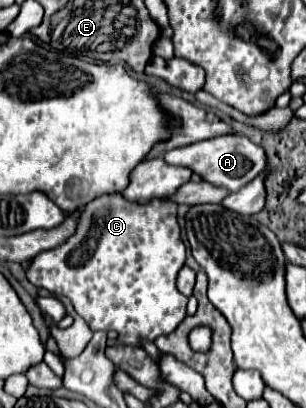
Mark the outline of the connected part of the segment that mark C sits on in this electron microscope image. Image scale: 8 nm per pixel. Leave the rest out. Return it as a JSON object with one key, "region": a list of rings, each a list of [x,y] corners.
{"region":[[[118,192],[116,194],[110,194],[110,196],[100,196],[98,200],[92,200],[88,206],[82,208],[82,216],[80,216],[80,226],[78,226],[78,232],[74,236],[70,236],[70,240],[66,240],[66,244],[62,244],[60,248],[54,248],[54,250],[44,250],[40,252],[34,260],[32,260],[32,266],[28,268],[26,276],[28,280],[34,284],[34,286],[42,286],[46,288],[52,296],[58,296],[58,298],[68,298],[72,302],[72,308],[76,310],[78,316],[82,316],[86,320],[86,324],[90,326],[92,332],[96,330],[114,330],[118,332],[118,342],[120,344],[128,344],[128,346],[136,346],[136,348],[142,348],[142,342],[154,342],[158,336],[162,334],[170,334],[186,316],[186,296],[182,296],[176,288],[176,274],[180,272],[180,268],[184,266],[186,262],[186,246],[182,242],[182,236],[180,236],[180,226],[178,226],[178,214],[176,214],[176,204],[170,202],[170,200],[152,200],[150,204],[136,204],[136,202],[128,202],[124,200]]]}

